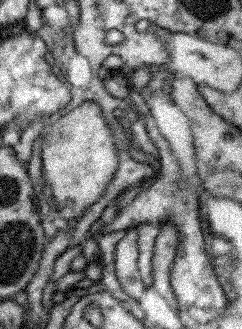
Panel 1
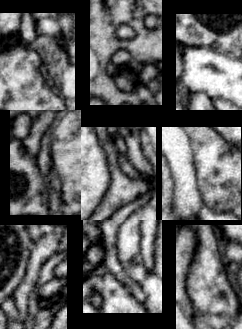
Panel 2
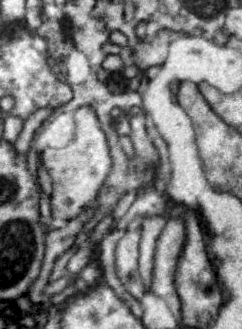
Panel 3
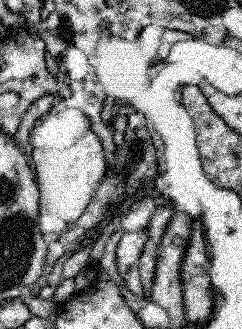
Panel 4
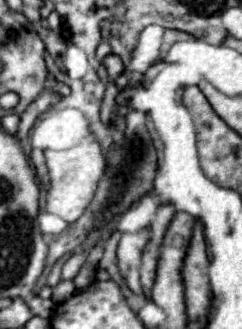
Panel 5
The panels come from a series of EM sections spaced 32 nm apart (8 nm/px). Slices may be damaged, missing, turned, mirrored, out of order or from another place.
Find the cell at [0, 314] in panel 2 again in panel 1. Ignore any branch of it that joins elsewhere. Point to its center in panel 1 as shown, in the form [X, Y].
[8, 311]

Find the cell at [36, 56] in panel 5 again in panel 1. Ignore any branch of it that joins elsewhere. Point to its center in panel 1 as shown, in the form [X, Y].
[23, 89]

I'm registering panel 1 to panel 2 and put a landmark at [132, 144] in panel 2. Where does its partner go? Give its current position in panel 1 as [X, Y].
[137, 127]

